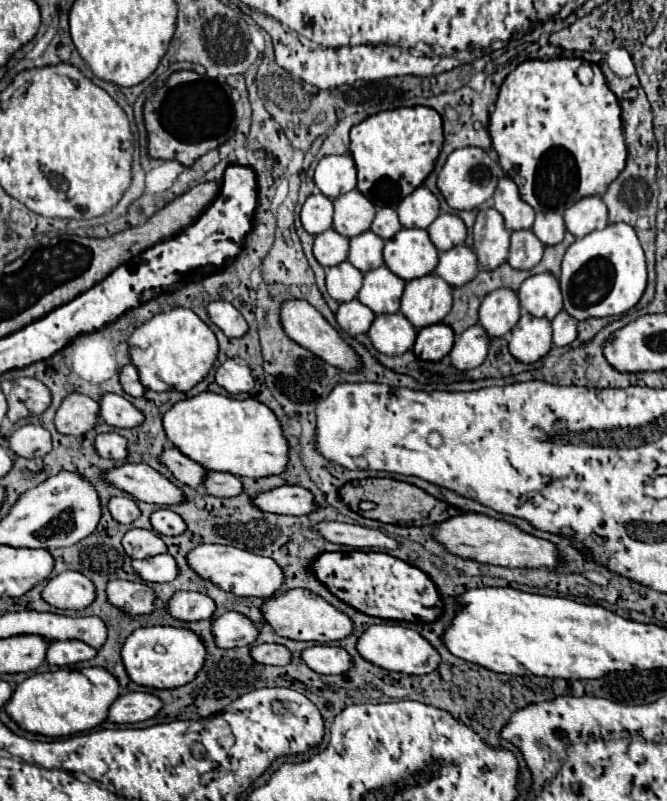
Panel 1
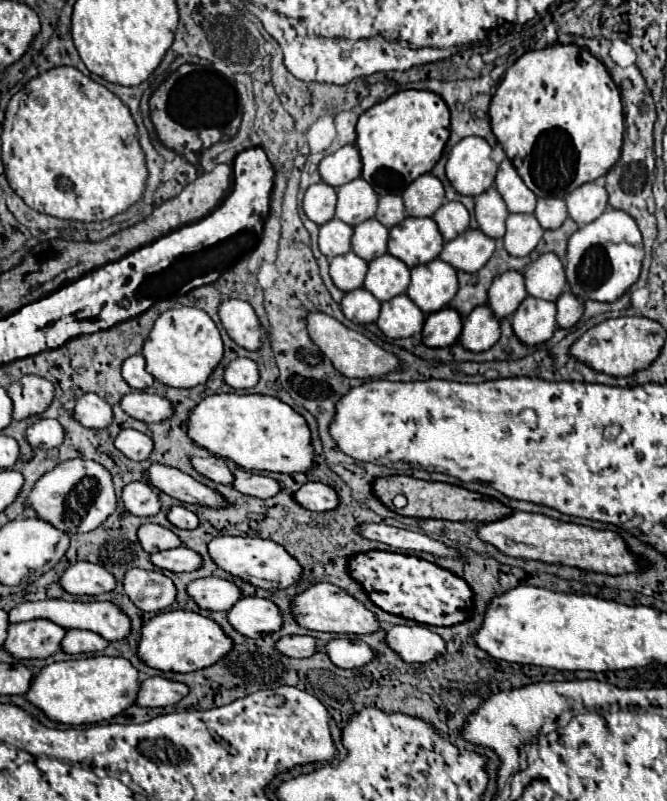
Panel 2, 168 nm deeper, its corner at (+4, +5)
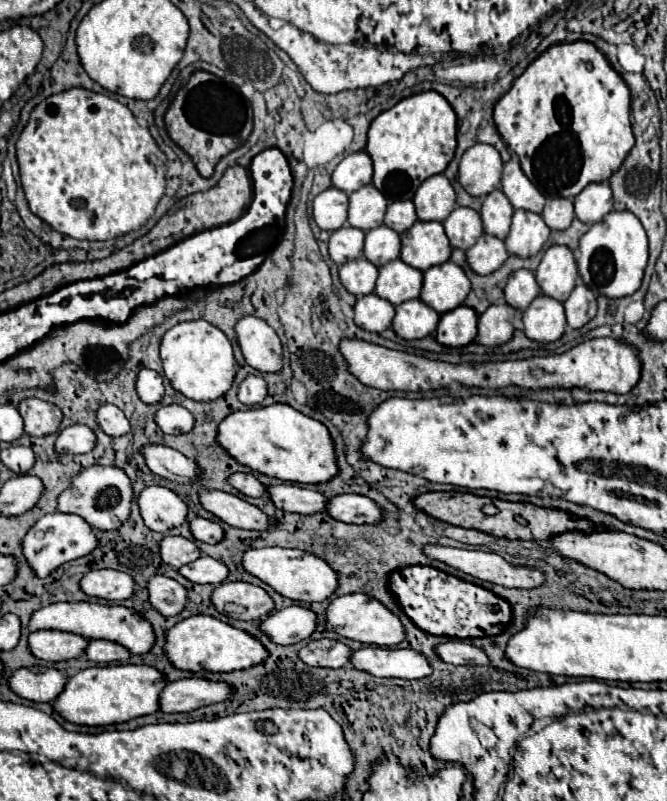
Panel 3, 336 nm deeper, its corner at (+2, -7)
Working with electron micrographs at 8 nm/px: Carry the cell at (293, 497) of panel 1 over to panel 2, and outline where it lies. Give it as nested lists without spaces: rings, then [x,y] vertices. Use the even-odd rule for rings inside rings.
[[[307,482],[303,488],[295,492],[295,500],[309,510],[335,510],[339,506],[339,494],[335,488],[321,482]]]

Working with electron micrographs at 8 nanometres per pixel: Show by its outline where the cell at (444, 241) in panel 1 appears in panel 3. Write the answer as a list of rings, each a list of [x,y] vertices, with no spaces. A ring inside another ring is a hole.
[[[457,206],[445,218],[443,228],[445,228],[445,234],[451,242],[451,246],[459,248],[459,250],[471,248],[475,244],[475,240],[483,234],[479,212],[475,212],[471,208],[461,208],[461,206]]]

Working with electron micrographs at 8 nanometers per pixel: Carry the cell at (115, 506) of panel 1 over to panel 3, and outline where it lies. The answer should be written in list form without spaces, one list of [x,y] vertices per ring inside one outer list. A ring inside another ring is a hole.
[[[147,486],[137,498],[141,518],[153,532],[167,532],[181,526],[187,516],[185,502],[163,486]]]

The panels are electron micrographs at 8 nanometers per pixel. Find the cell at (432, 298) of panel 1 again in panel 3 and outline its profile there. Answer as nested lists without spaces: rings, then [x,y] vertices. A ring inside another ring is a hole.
[[[445,262],[423,272],[423,288],[419,300],[423,300],[435,312],[445,314],[461,306],[469,290],[471,282],[465,272],[457,264]]]

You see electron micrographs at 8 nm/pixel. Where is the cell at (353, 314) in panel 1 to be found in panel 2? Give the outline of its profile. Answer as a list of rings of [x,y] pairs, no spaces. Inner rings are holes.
[[[357,288],[345,294],[341,302],[343,314],[355,324],[369,324],[379,318],[381,302],[365,288]]]

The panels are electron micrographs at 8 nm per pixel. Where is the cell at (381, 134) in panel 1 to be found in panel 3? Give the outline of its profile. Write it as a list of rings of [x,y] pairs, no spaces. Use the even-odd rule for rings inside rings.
[[[421,92],[381,112],[367,132],[367,148],[373,160],[373,184],[387,200],[411,200],[413,192],[429,176],[441,174],[455,154],[457,116],[451,104],[437,92]]]

